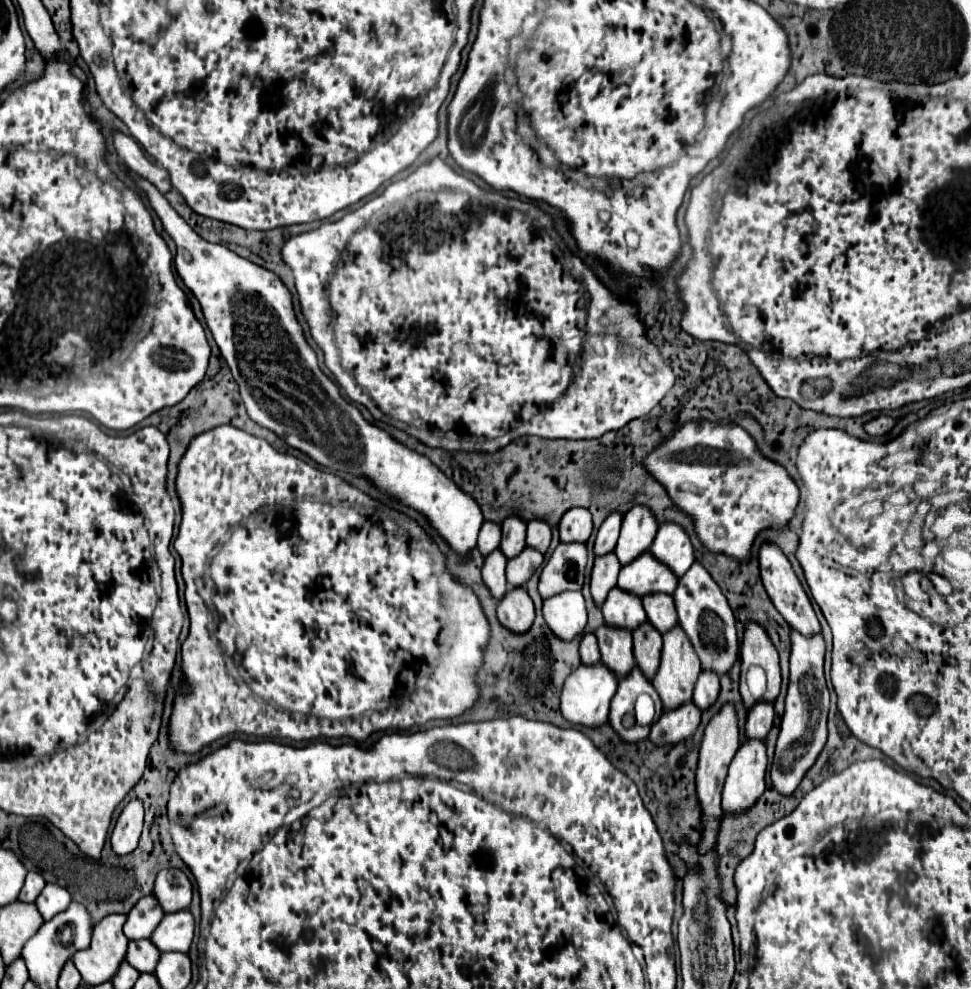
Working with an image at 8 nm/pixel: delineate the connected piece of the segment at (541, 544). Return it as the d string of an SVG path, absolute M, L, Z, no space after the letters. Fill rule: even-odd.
M534 518L528 522L528 536L526 536L526 546L538 548L540 552L546 552L552 540L552 530L550 524L542 518Z

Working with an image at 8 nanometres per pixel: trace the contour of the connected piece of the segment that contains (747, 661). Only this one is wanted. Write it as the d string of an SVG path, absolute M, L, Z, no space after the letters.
M752 622L752 626L748 626L748 630L744 630L744 638L742 638L742 648L740 648L740 660L742 660L742 676L740 676L740 694L742 700L746 704L746 708L754 706L754 696L748 690L746 684L746 672L752 664L762 666L766 670L768 676L768 690L764 692L762 700L764 702L774 702L778 692L780 692L780 664L778 664L778 652L772 646L772 642L768 642L768 634L764 634L762 626L756 626L756 622Z

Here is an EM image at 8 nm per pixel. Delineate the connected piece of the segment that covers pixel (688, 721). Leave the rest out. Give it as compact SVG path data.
M686 702L676 710L666 710L658 722L652 724L650 740L658 746L676 744L688 740L700 724L700 710L696 710L694 702Z

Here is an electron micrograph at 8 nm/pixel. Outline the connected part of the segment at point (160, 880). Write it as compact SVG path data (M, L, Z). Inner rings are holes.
M166 868L158 872L154 896L158 898L164 912L186 910L192 900L192 882L178 868Z

